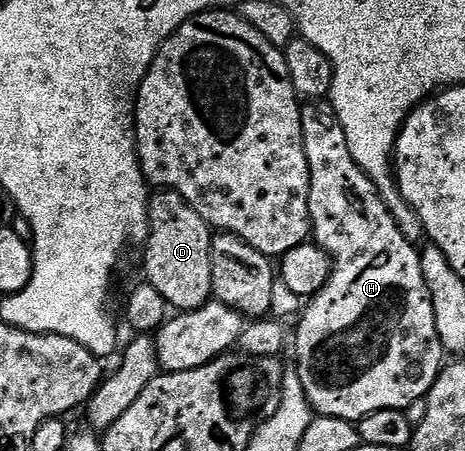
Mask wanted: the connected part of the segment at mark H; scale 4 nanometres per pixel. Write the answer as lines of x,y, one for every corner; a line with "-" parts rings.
308,101
301,106
302,129
304,130
304,148
306,149
306,161
310,169
310,193
308,194
308,208
312,214
312,230
314,241
321,249
332,258
332,275
326,281
326,285
307,300
302,314
299,316
300,328
294,331
294,347
296,343
296,367
294,374
302,381
302,389
308,398
313,412
317,416
329,415
339,419
358,421
370,413
378,413
378,409
398,409
404,411
414,401
425,398
428,390
434,385
434,381
440,376
440,372
446,363
446,352
442,341
438,337
438,325
434,325
434,305
430,301
430,293
424,284
422,277
422,265
420,264
420,251
417,244
406,241
402,229
394,221
394,217
386,209
374,181
362,168
356,164
352,156
352,148
346,145
346,129
342,129
342,121
334,113
331,102

